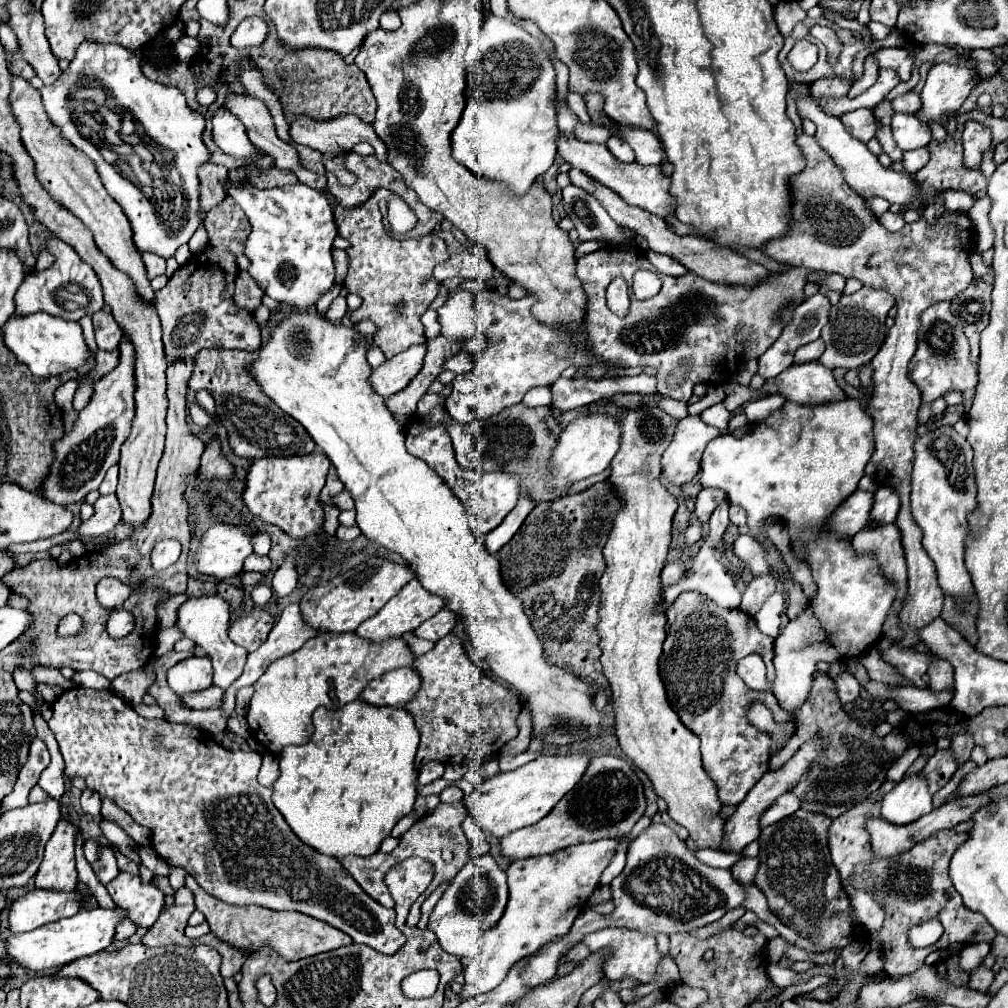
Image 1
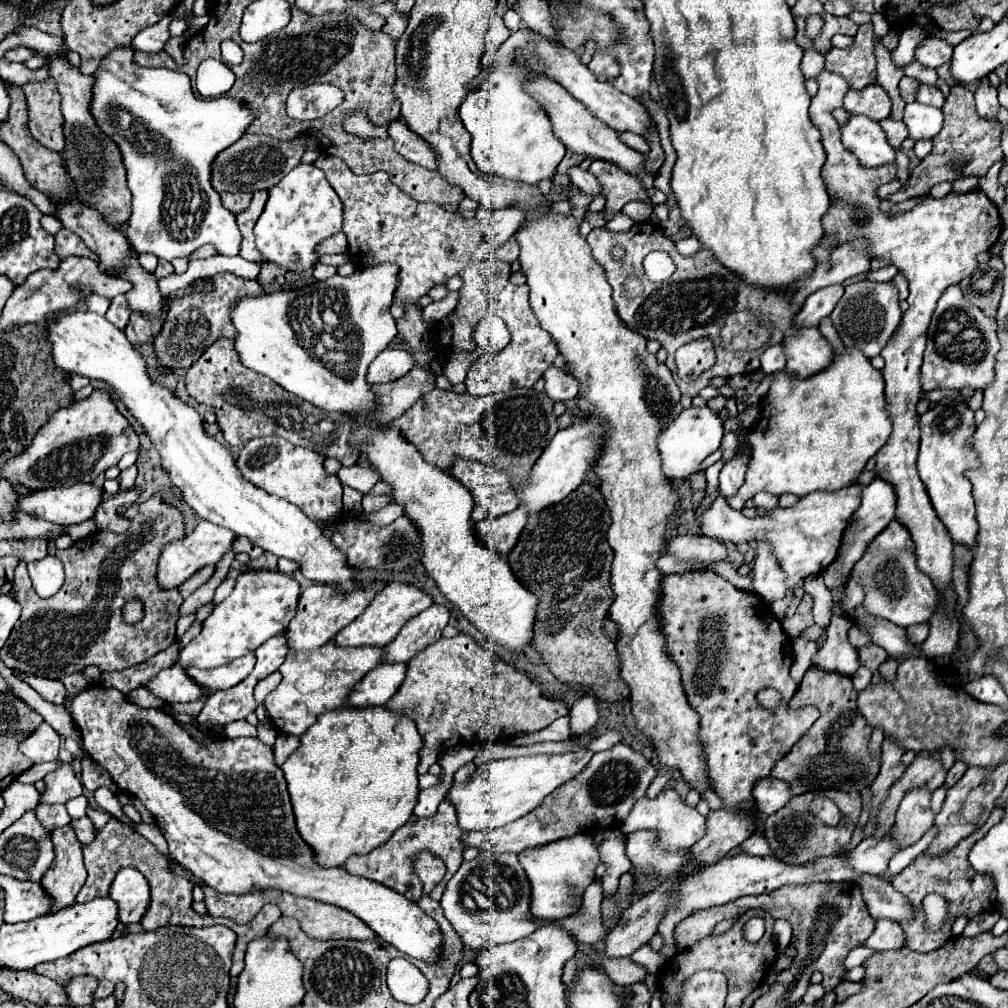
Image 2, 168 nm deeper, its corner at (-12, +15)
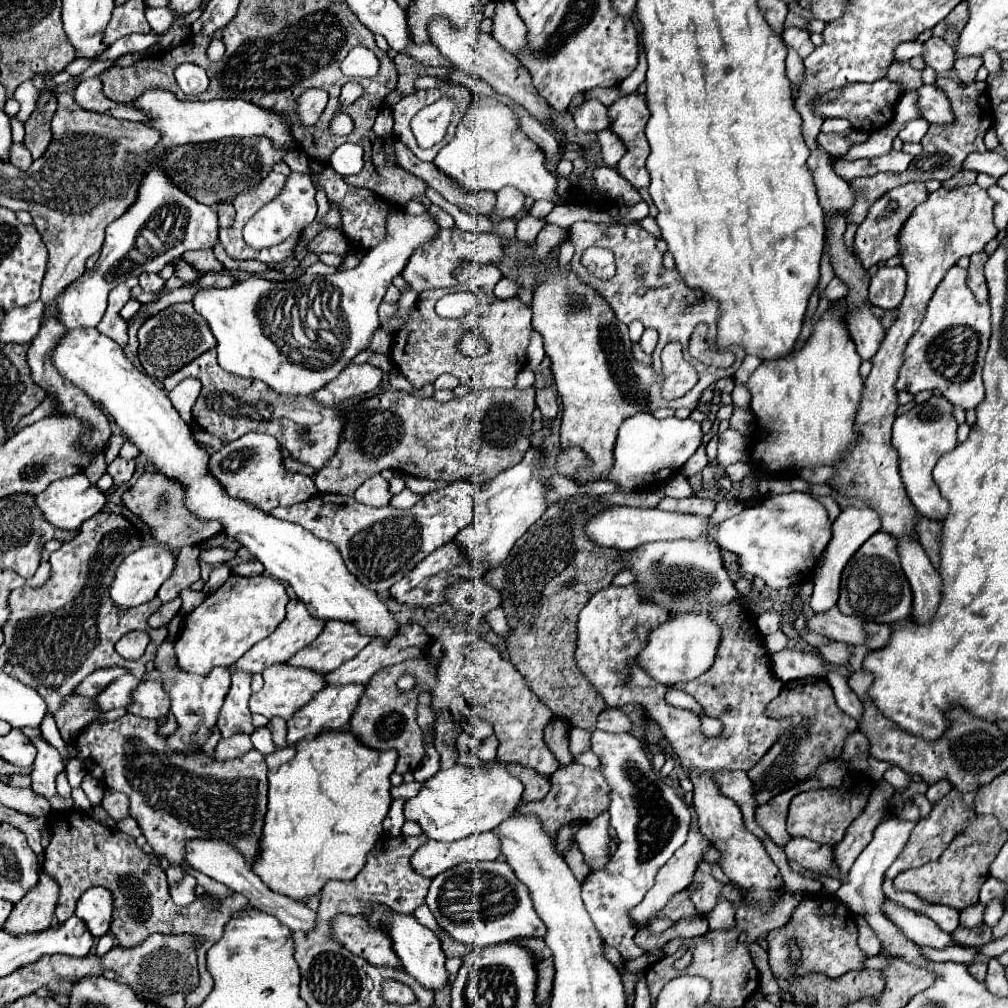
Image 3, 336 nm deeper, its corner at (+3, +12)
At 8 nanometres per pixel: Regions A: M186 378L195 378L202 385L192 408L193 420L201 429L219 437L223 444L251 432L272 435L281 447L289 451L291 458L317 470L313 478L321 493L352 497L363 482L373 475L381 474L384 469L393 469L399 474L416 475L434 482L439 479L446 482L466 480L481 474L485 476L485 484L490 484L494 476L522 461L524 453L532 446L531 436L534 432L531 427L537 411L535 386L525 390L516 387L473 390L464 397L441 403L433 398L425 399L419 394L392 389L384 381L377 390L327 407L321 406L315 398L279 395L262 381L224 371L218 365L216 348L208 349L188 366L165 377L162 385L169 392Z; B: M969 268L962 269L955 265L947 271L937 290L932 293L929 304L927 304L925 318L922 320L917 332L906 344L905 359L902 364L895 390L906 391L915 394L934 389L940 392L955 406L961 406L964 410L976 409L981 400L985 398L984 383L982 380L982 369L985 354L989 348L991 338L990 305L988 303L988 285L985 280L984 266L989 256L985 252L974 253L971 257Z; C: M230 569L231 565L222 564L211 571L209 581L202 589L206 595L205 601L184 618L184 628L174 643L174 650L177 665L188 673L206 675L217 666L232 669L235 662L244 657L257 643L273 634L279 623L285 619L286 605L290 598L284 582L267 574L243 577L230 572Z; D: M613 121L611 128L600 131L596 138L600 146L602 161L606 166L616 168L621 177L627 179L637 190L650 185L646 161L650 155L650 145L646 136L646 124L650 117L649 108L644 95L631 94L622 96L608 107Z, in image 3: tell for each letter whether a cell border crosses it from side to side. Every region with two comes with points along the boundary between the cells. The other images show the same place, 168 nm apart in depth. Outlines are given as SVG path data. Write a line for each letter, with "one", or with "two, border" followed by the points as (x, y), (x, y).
A: two, border (390, 388), (355, 404), (345, 413), (345, 423), (336, 447), (336, 453), (317, 470)
B: two, border (966, 270), (967, 285), (974, 298), (979, 302), (987, 302)
C: two, border (230, 572), (229, 576), (206, 596)
D: two, border (611, 128), (625, 148), (625, 153), (615, 165), (616, 167)

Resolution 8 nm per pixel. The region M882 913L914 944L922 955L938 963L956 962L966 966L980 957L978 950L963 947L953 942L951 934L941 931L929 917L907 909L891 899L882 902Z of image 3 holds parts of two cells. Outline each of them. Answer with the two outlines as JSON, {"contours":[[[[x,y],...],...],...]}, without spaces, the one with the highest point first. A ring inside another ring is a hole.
{"contours":[[[[888,898],[882,902],[881,909],[885,918],[894,923],[907,939],[918,946],[945,949],[956,944],[951,934],[941,931],[926,915],[907,909]]],[[[957,944],[946,947],[945,949],[935,949],[927,946],[918,946],[918,949],[921,950],[922,955],[926,959],[938,963],[956,962],[968,966],[968,964],[971,964],[980,957],[978,950]]]]}

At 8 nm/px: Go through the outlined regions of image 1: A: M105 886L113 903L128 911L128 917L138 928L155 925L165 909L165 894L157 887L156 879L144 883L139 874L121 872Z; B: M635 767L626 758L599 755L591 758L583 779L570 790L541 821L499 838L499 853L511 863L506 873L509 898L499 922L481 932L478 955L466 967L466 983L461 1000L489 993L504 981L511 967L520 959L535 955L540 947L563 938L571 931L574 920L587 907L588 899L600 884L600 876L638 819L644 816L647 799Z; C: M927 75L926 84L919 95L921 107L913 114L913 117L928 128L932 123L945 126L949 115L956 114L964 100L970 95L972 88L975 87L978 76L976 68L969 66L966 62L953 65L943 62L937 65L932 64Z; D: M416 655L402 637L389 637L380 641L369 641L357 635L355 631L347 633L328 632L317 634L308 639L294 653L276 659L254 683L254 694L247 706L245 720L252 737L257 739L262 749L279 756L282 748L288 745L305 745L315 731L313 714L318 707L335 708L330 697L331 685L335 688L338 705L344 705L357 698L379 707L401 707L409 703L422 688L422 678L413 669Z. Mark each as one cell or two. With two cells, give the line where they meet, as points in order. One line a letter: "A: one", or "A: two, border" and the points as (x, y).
A: one
B: two, border (625, 837), (622, 835), (581, 842), (553, 852), (528, 856), (511, 862)
C: one
D: two, border (412, 666), (400, 666), (377, 676), (361, 691), (359, 698)

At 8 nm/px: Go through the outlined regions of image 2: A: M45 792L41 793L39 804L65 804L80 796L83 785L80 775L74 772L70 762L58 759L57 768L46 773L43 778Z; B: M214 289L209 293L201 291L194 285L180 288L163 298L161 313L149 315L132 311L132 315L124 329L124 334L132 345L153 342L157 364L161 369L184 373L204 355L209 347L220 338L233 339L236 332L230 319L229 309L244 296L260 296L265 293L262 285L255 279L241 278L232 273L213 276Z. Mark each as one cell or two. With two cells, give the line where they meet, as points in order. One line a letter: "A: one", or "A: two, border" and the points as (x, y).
A: one
B: two, border (194, 287), (188, 295), (175, 298), (170, 303), (153, 341)

